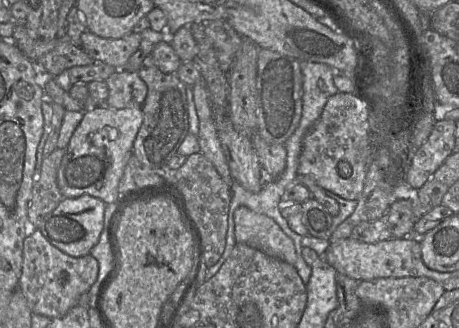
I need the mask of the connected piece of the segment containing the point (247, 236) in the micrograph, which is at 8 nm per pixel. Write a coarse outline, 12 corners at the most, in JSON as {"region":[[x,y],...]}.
{"region":[[239,206],[235,240],[294,266],[293,240],[270,217]]}

